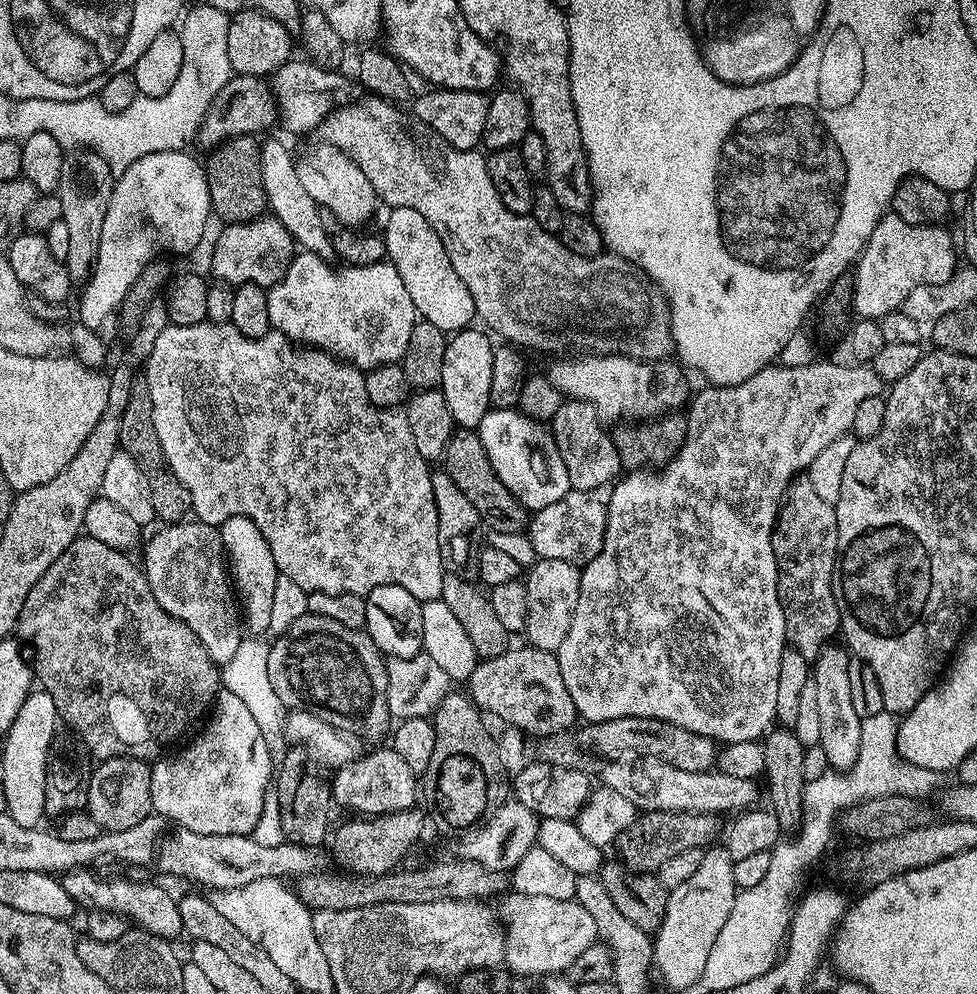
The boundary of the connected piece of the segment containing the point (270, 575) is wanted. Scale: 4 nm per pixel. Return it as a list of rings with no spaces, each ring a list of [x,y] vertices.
[[[235,516],[219,525],[220,537],[224,543],[226,563],[238,593],[238,604],[242,609],[242,620],[247,631],[252,634],[264,634],[270,626],[270,614],[274,602],[274,582],[277,578],[274,554],[270,554],[270,545],[262,538],[262,530],[245,516]]]

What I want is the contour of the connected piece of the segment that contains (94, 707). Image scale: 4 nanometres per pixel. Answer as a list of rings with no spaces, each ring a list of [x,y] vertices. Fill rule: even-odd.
[[[87,534],[79,535],[69,548],[54,561],[52,568],[42,574],[37,584],[26,595],[26,602],[22,606],[15,631],[25,645],[32,644],[32,652],[36,655],[36,660],[34,659],[35,675],[38,677],[39,683],[40,680],[44,683],[41,684],[43,691],[53,696],[59,719],[64,724],[68,723],[72,727],[69,729],[82,737],[89,753],[97,761],[109,760],[115,756],[133,756],[139,760],[152,762],[165,755],[166,750],[173,747],[171,744],[204,711],[205,715],[213,707],[216,694],[222,688],[222,672],[212,661],[206,646],[202,646],[198,634],[194,634],[194,630],[190,630],[190,626],[186,626],[178,618],[166,614],[166,610],[162,610],[158,606],[158,602],[150,590],[150,582],[144,577],[143,567],[137,561],[135,564],[128,556],[131,555],[125,554],[119,548],[111,548],[106,546],[106,542],[98,542],[98,538]]]

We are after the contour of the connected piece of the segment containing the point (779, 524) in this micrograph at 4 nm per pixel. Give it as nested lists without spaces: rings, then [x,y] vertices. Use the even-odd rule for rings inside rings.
[[[801,474],[788,483],[784,500],[780,503],[780,513],[776,516],[776,529],[772,531],[774,562],[778,570],[778,598],[782,614],[786,618],[787,643],[798,654],[809,661],[815,661],[824,645],[833,639],[832,635],[840,632],[840,611],[836,605],[834,577],[837,575],[836,547],[838,546],[838,518],[833,504],[826,502],[814,490],[807,475]]]

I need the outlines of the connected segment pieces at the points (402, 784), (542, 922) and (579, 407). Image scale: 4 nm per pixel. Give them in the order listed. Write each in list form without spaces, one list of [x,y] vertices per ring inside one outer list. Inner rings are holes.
[[[380,746],[377,752],[365,751],[355,760],[335,769],[330,787],[332,799],[344,808],[352,807],[356,814],[365,817],[386,815],[388,812],[400,812],[415,809],[418,804],[418,774],[398,758],[391,746]]]
[[[508,894],[502,901],[504,905],[498,908],[498,912],[506,925],[504,941],[506,968],[519,977],[543,978],[567,973],[572,967],[574,958],[584,953],[586,946],[597,943],[596,927],[594,918],[590,918],[590,910],[582,910],[582,906],[574,898],[559,900]]]
[[[565,399],[558,406],[558,414],[550,421],[552,437],[566,462],[568,486],[571,491],[585,492],[611,485],[621,475],[620,455],[614,446],[609,429],[600,421],[594,406],[585,400]]]

